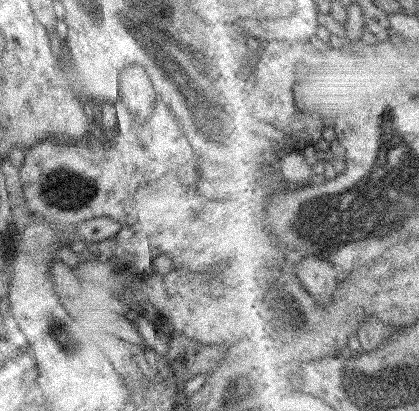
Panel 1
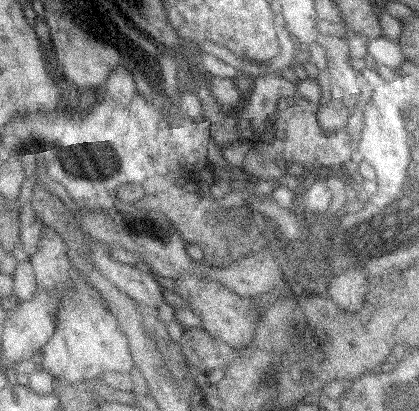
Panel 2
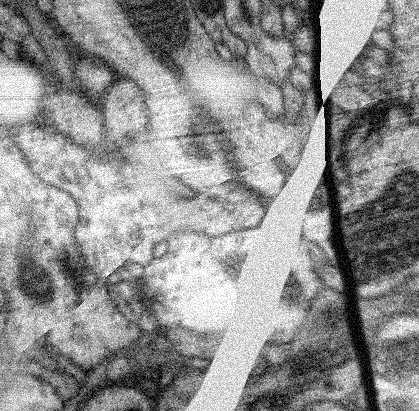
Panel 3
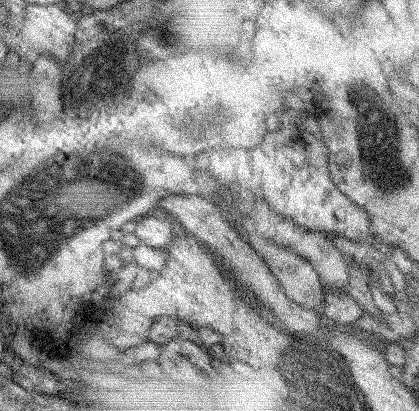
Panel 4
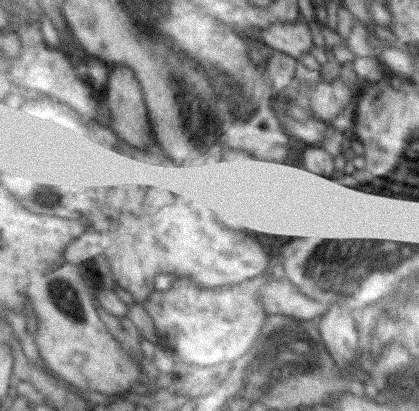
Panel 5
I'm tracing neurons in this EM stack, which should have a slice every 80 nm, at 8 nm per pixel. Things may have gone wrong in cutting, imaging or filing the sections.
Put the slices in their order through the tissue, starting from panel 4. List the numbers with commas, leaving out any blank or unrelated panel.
4, 3, 5, 1, 2

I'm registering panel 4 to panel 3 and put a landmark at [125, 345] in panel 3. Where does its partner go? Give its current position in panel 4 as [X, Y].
[251, 31]

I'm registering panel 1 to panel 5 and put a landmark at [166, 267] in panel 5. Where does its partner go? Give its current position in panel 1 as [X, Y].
[155, 249]

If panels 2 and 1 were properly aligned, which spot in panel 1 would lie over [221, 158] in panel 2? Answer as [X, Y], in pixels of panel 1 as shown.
[207, 157]

